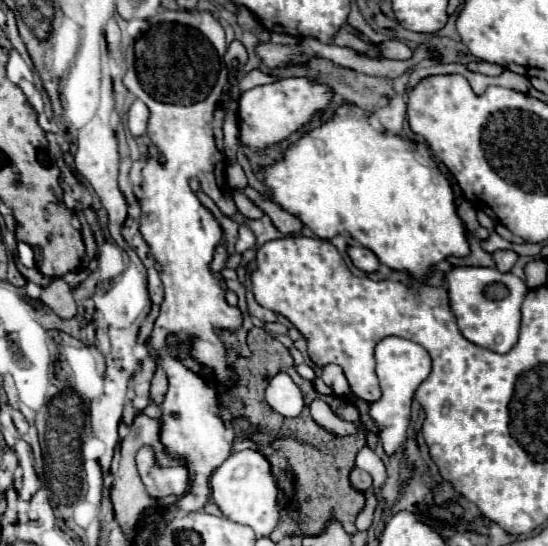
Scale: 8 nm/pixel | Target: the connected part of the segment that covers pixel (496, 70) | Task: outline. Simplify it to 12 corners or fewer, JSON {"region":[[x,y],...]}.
{"region":[[487,61],[467,63],[467,69],[483,75],[501,75],[501,67]]}

